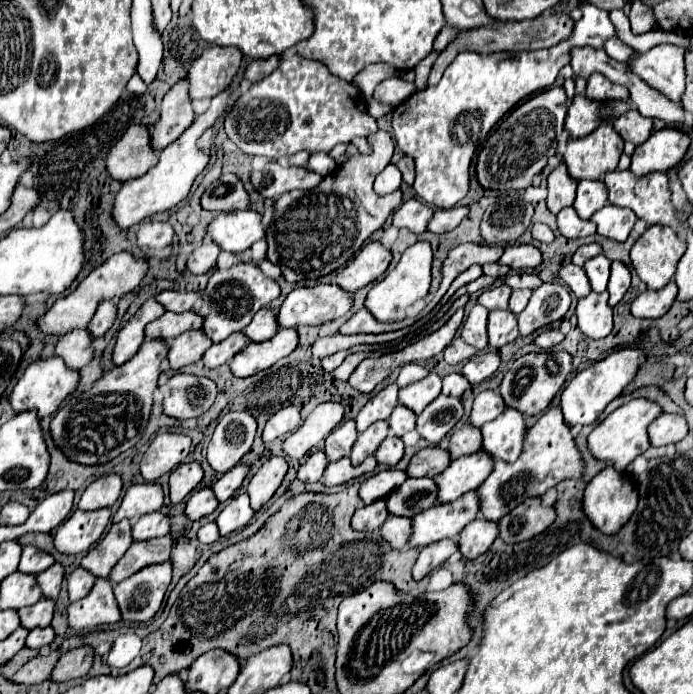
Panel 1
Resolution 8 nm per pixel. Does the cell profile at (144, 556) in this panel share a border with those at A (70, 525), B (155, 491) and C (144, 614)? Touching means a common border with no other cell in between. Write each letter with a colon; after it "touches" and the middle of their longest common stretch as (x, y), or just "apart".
A: apart
B: apart
C: touches (140, 571)

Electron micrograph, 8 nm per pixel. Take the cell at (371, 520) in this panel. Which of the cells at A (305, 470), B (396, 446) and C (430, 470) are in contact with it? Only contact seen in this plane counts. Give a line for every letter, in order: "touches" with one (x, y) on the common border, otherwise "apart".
A: apart
B: apart
C: apart

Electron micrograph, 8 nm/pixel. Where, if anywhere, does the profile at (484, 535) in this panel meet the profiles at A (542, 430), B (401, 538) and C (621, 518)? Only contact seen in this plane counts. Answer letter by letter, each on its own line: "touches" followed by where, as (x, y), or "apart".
A: touches (487, 521)
B: apart
C: apart

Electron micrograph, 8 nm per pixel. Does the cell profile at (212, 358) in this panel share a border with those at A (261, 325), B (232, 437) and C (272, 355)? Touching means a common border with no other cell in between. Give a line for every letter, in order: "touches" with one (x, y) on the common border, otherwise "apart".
A: touches (245, 337)
B: apart
C: touches (238, 352)

